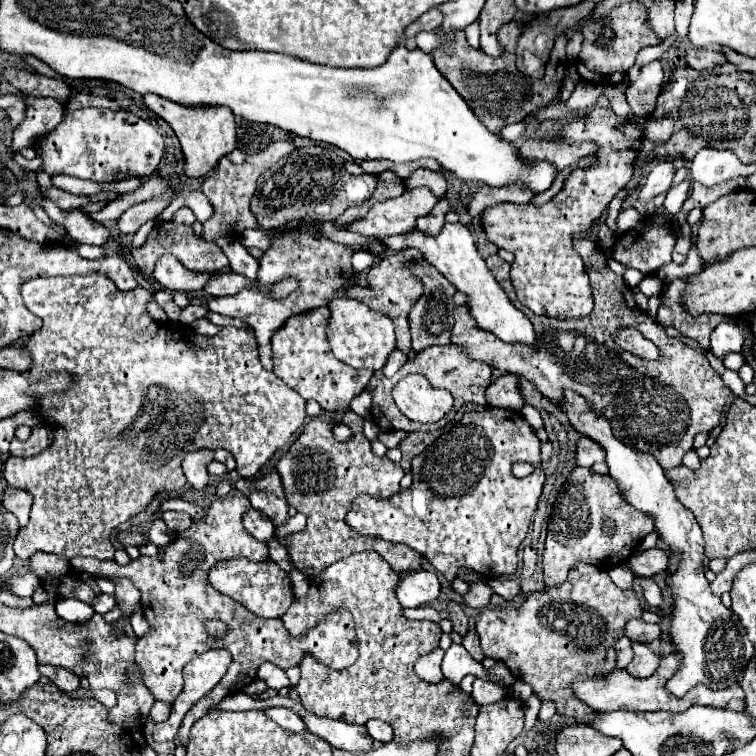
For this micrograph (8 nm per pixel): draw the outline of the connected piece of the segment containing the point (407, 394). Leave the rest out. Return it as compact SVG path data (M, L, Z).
M406 376L392 388L392 398L400 412L414 422L438 422L452 408L446 390L434 390L424 376Z

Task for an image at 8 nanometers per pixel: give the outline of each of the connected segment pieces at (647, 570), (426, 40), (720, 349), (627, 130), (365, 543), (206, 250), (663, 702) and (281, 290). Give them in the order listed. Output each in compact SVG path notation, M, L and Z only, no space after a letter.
M650 548L644 554L630 558L630 564L636 574L640 576L656 576L660 572L666 572L668 568L668 554L662 548Z
M420 32L416 36L416 42L418 42L418 48L424 50L424 52L432 52L434 48L442 46L444 44L444 36L438 36L434 32Z
M720 322L712 332L710 352L722 360L730 352L740 352L742 342L744 342L744 334L734 322Z
M594 108L586 116L564 124L560 138L556 138L556 140L566 142L566 144L594 142L598 146L598 150L594 152L594 156L598 160L596 166L574 168L568 174L568 178L564 180L564 188L550 202L546 202L542 206L534 208L532 204L504 202L504 204L494 204L482 212L482 216L480 216L482 228L488 236L488 240L504 250L510 250L516 256L512 262L512 270L510 270L512 286L516 290L518 302L524 304L526 308L530 308L534 314L550 316L556 320L568 320L568 318L584 318L592 312L592 292L590 292L590 284L588 284L588 274L584 270L580 254L572 248L572 240L576 234L590 230L590 226L608 208L608 204L616 196L616 192L622 190L630 182L632 172L634 172L634 162L640 152L642 138L644 138L644 132L636 124L630 124L628 118L616 116L610 108Z
M312 418L304 426L296 442L288 448L288 452L282 454L276 470L282 478L288 504L294 506L298 512L306 514L306 528L302 532L290 534L288 538L288 554L292 550L292 562L306 578L320 574L330 564L354 552L366 550L376 550L396 574L420 570L422 556L418 556L418 552L414 552L406 544L392 544L372 536L358 536L344 520L350 502L358 494L372 494L382 500L390 498L400 490L398 484L404 476L400 464L394 464L386 456L378 458L370 450L370 440L362 432L352 434L346 442L338 442L332 436L330 422L324 422L322 418Z
M164 222L160 224L158 228L154 228L148 236L148 240L144 242L142 248L136 248L132 250L132 256L136 260L136 266L146 274L150 276L154 272L154 264L156 260L162 256L162 254L172 254L176 256L182 264L189 270L196 272L220 272L222 268L228 266L228 258L224 256L224 252L220 250L218 244L214 242L206 242L202 238L198 238L192 230L192 226L186 226L186 224L176 224L176 222Z
M668 654L658 670L650 676L650 678L634 678L630 676L626 670L616 670L616 672L608 672L608 676L578 676L572 682L572 692L576 692L576 698L582 700L584 704L590 704L590 708L594 712L614 712L614 710L636 710L636 712L656 712L656 710L666 710L666 712L684 712L686 708L690 708L692 704L702 704L702 706L726 706L728 700L732 698L744 698L744 692L738 684L730 686L728 690L710 690L706 686L696 686L694 690L690 690L684 698L676 698L672 694L668 694L666 690L666 680L668 676L672 676L676 672L676 668L680 666L680 658L672 654Z
M284 278L284 280L280 280L280 284L274 284L274 286L272 286L270 296L278 300L278 298L288 296L288 294L294 292L294 290L296 290L296 280L292 280L292 278Z

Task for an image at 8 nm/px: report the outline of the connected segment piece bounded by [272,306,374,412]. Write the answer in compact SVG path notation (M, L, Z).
M316 308L298 316L292 316L280 330L272 336L272 360L274 374L284 380L292 390L296 390L302 398L314 398L328 412L344 412L348 410L354 396L358 396L370 382L372 370L356 370L348 364L336 360L328 348L326 324L328 324L328 308Z

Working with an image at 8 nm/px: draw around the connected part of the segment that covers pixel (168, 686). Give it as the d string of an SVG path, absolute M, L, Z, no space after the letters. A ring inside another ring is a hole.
M242 496L236 498L212 498L208 516L202 522L192 524L188 530L180 532L166 548L160 548L158 558L140 556L132 560L128 566L118 566L114 560L98 560L98 558L72 558L72 568L76 572L90 572L94 576L108 576L108 578L130 578L142 592L142 608L144 616L150 624L150 632L138 638L134 664L142 672L142 684L152 692L156 700L174 702L176 696L182 692L182 668L212 648L226 648L232 654L232 664L224 674L222 682L216 684L216 690L206 694L202 700L196 702L194 708L188 710L184 716L180 730L176 734L176 746L188 746L190 728L196 720L200 720L212 706L216 706L226 696L244 690L256 678L256 670L262 662L274 662L282 670L298 666L300 660L310 654L320 660L328 668L344 670L356 662L358 644L356 644L356 630L352 624L352 614L346 608L336 608L318 620L314 628L300 636L292 636L280 618L264 620L248 612L244 606L236 604L232 598L226 598L218 592L210 590L208 584L208 570L220 562L230 560L236 556L248 560L266 560L268 546L248 534L242 526L242 514L250 508L250 502ZM206 620L224 620L228 624L228 632L218 638L208 636Z

